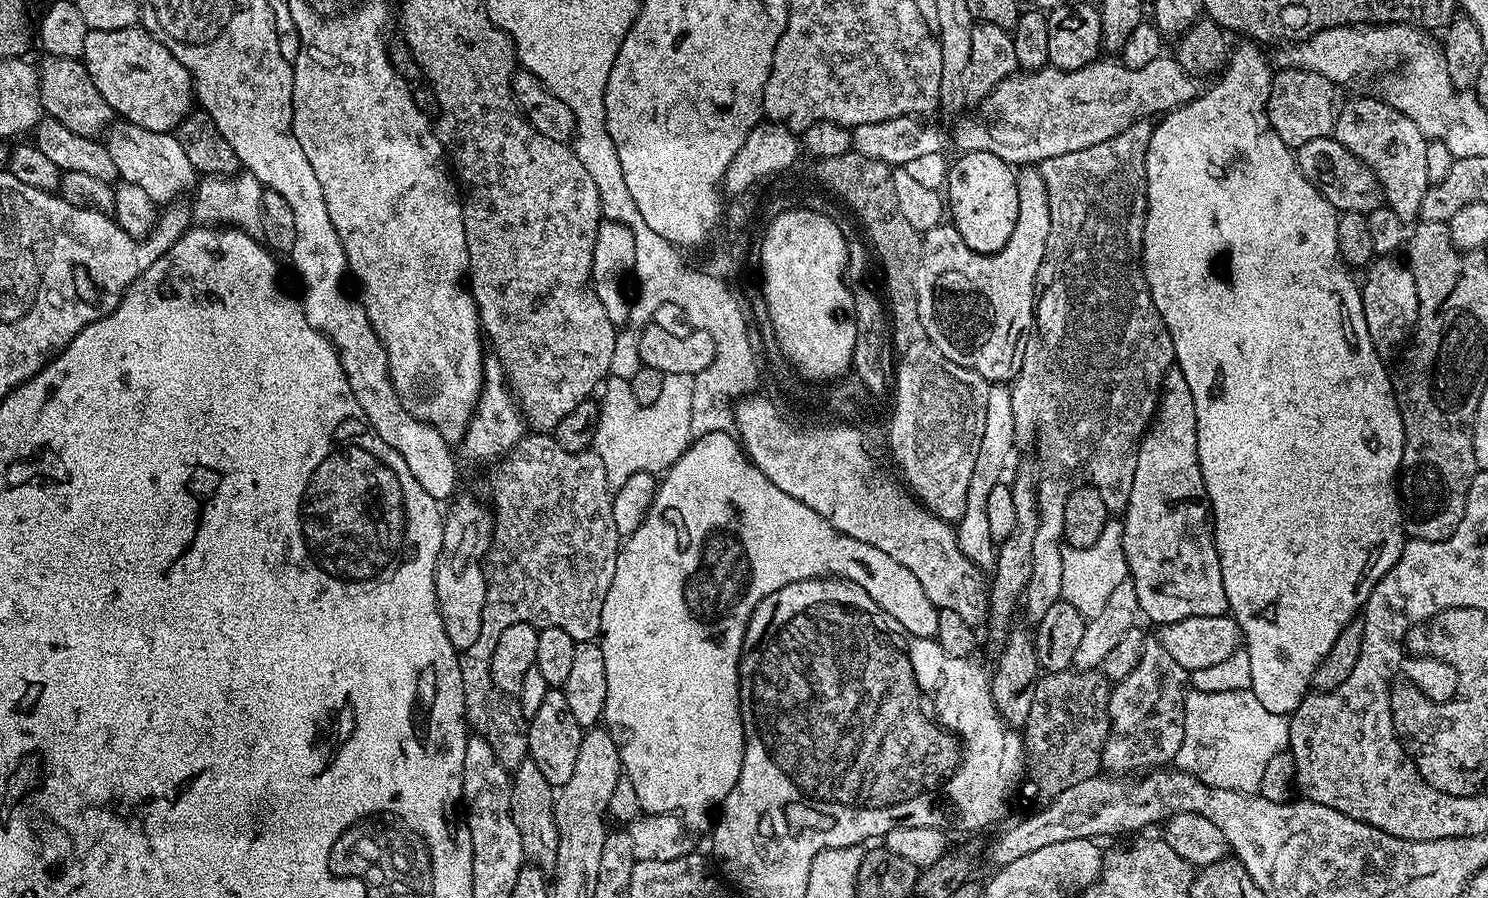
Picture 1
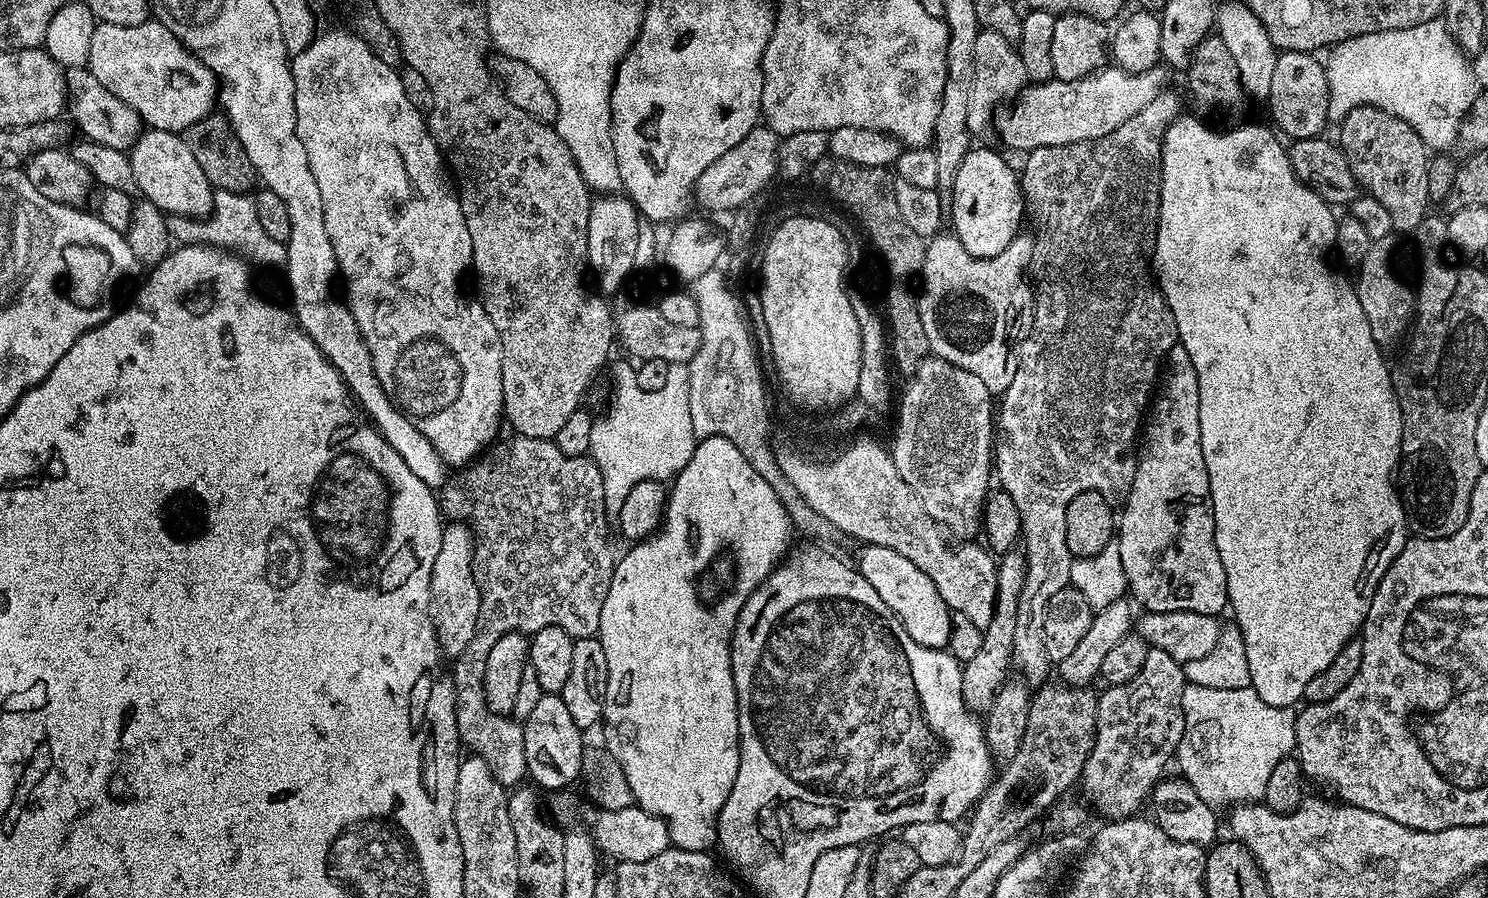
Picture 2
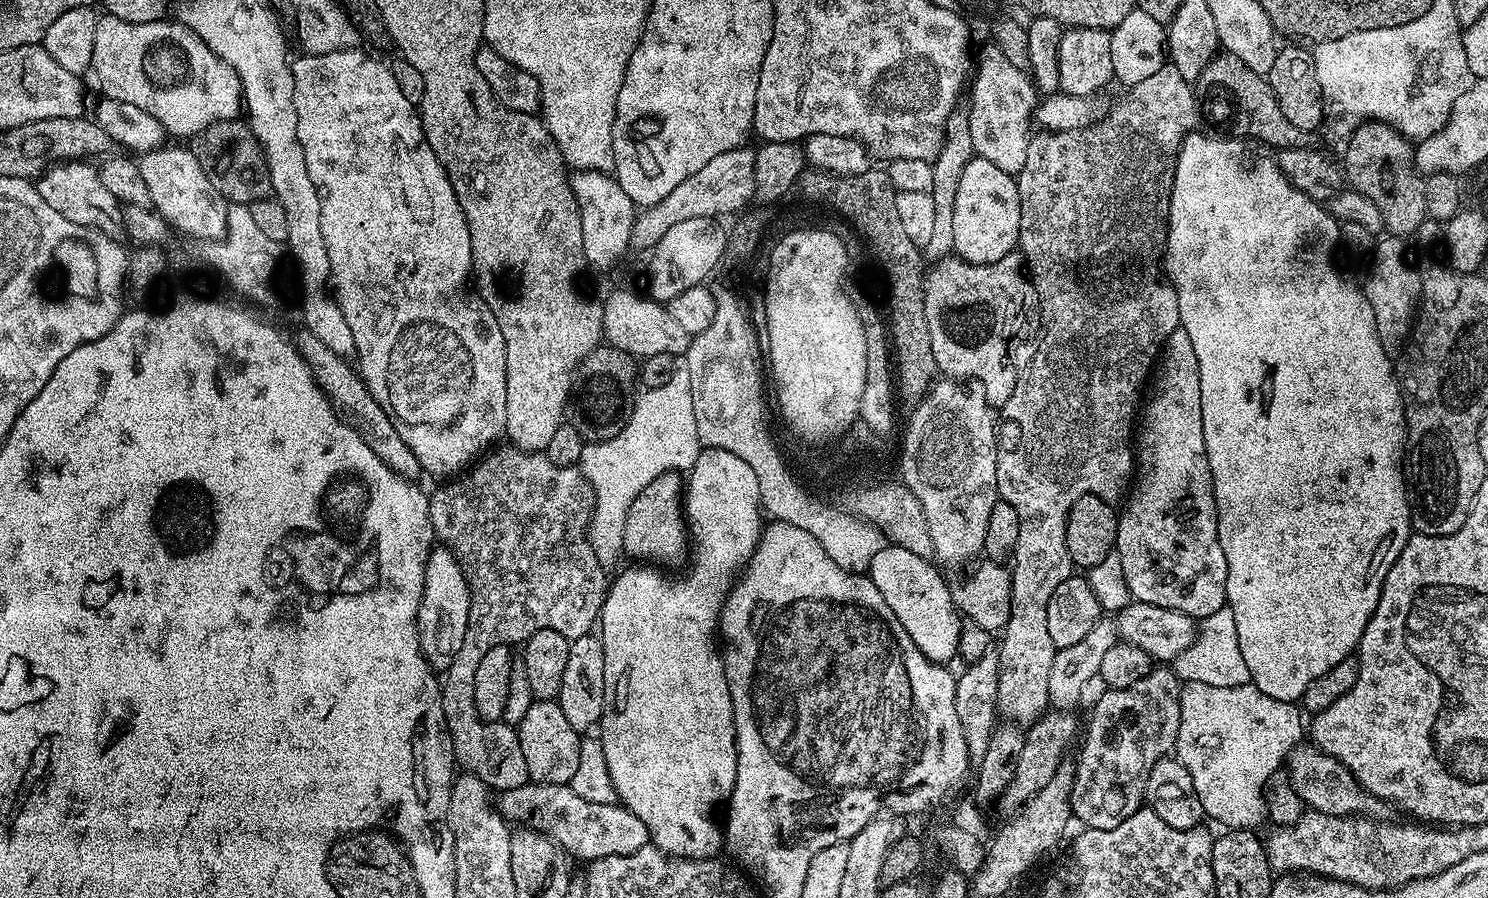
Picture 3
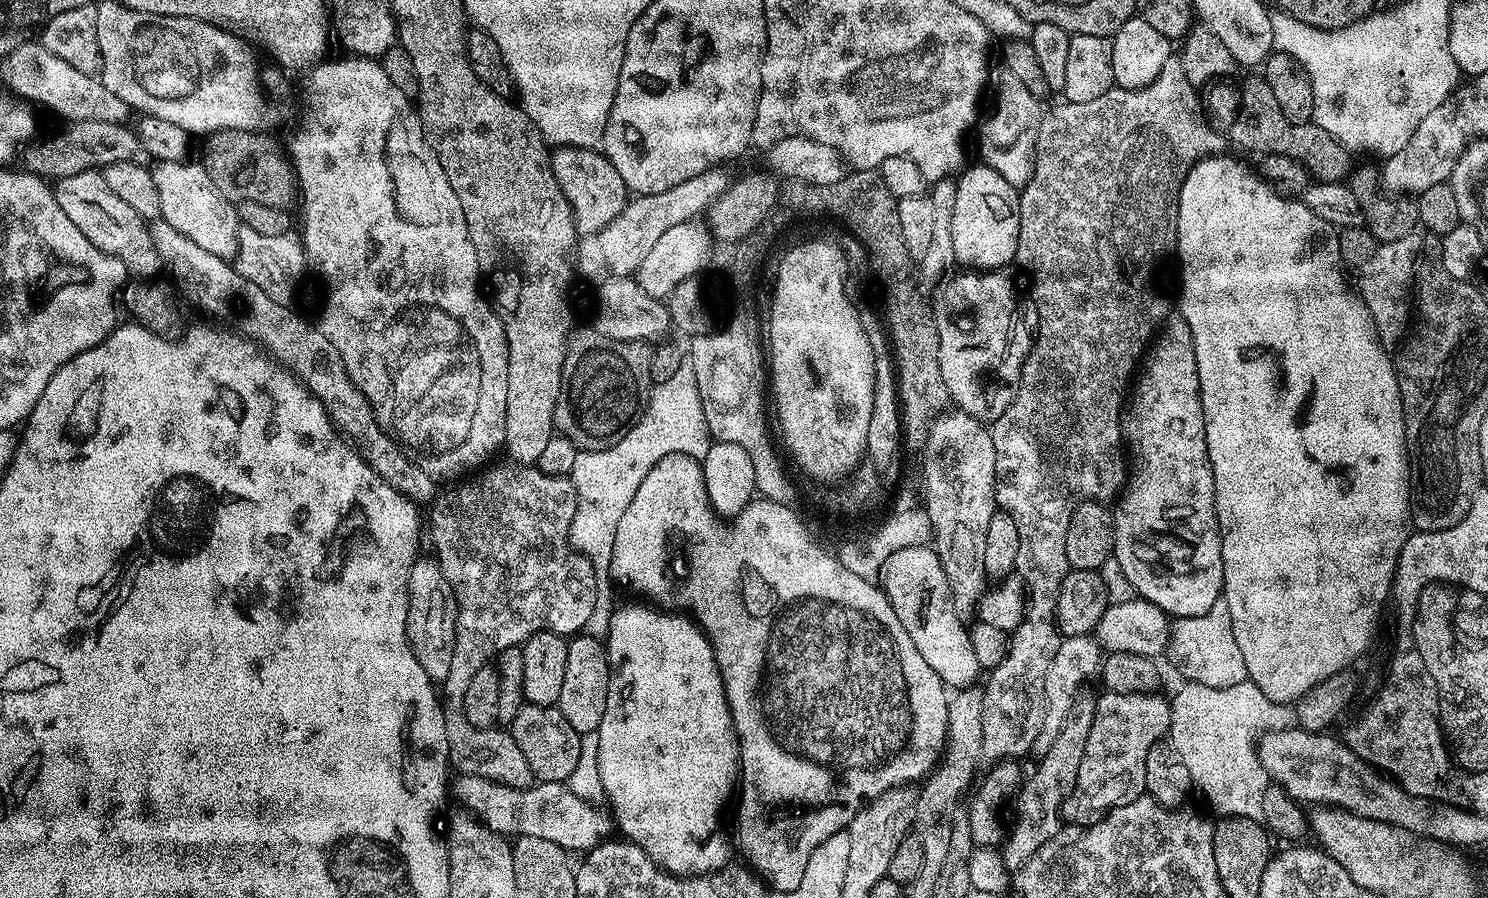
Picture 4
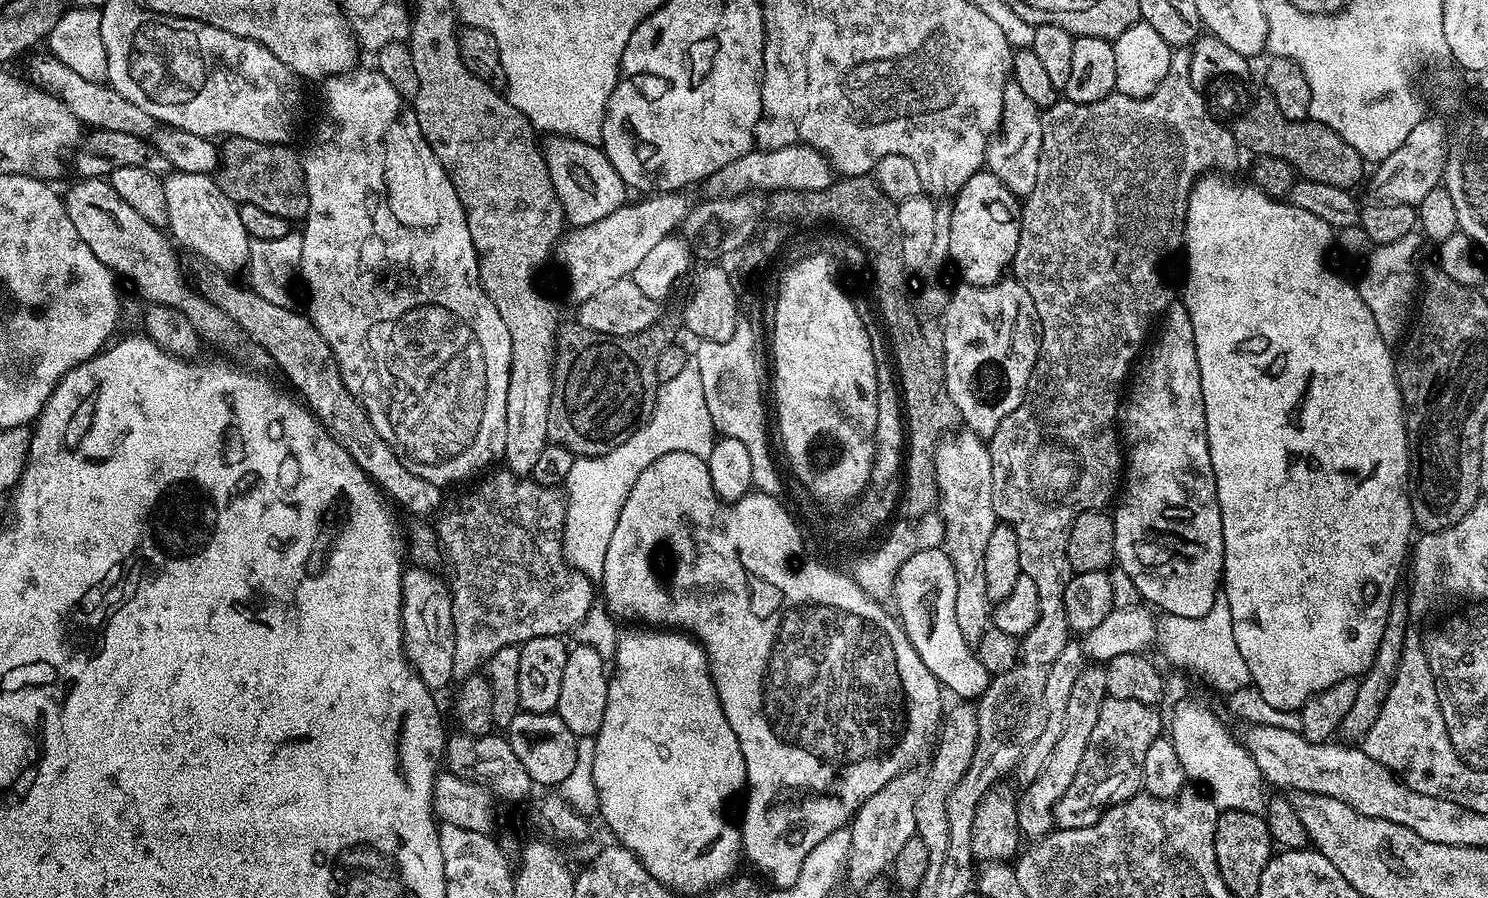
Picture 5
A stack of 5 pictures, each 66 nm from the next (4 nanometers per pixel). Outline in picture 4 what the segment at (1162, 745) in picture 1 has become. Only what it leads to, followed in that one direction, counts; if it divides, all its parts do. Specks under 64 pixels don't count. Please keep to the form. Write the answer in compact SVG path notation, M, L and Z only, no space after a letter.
M1107 690L1101 691L1101 696L1095 697L1096 713L1090 726L1090 738L1086 738L1086 754L1082 754L1082 767L1078 770L1078 782L1071 794L1064 799L1062 816L1069 825L1078 828L1088 828L1105 820L1116 808L1134 802L1145 795L1146 757L1155 744L1161 743L1164 736L1174 724L1174 708L1168 705L1168 700L1156 692L1140 694L1118 694Z

